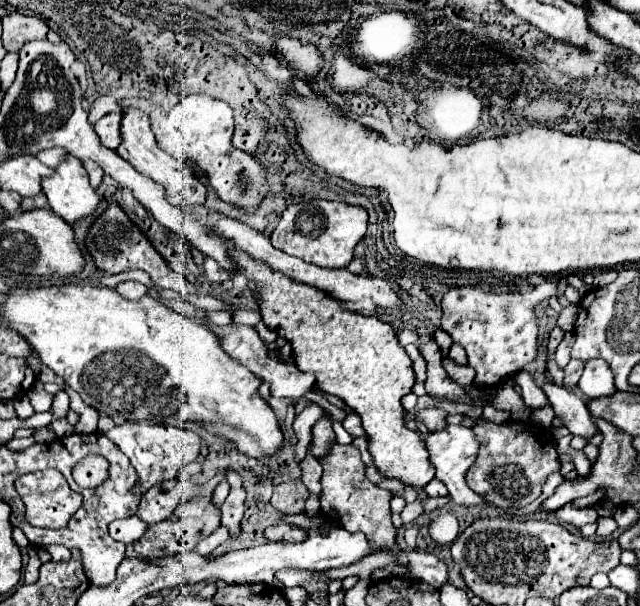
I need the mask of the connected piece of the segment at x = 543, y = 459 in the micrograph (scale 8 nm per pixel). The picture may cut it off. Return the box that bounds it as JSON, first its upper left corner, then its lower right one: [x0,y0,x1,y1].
[466,422,560,508]

